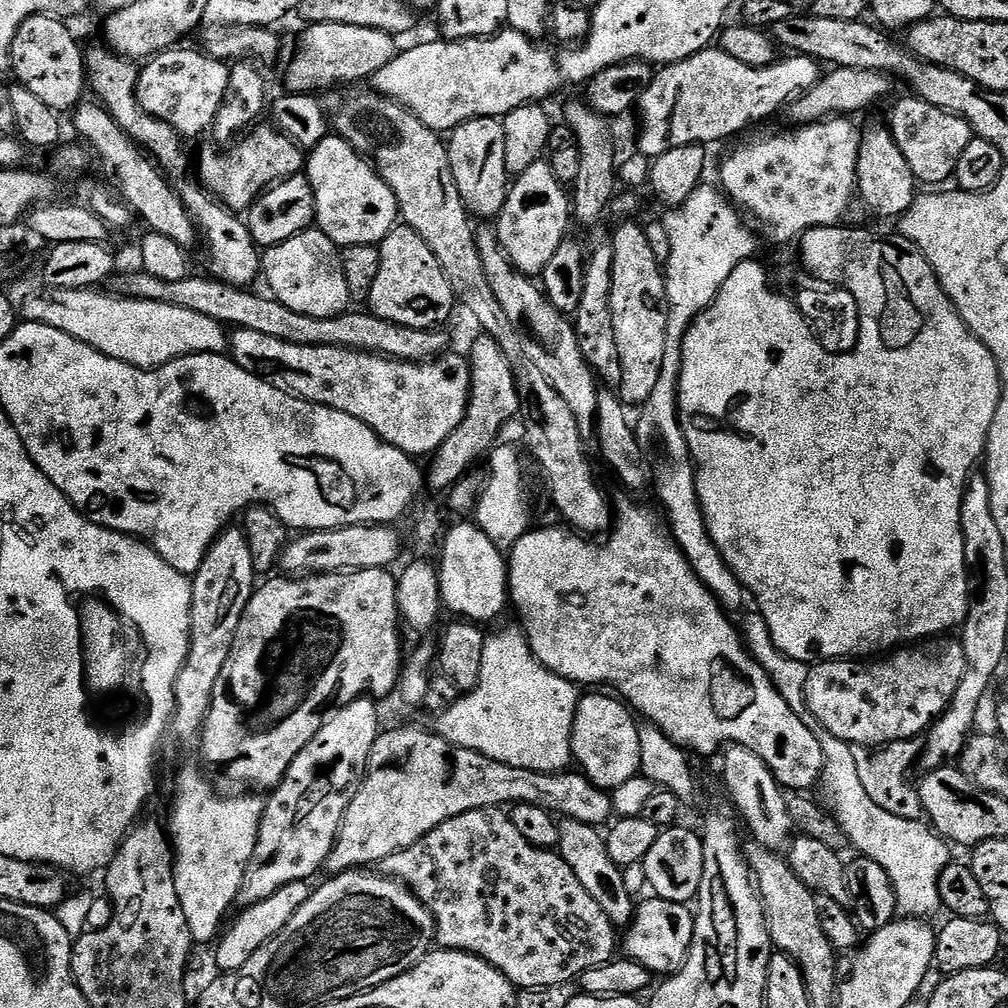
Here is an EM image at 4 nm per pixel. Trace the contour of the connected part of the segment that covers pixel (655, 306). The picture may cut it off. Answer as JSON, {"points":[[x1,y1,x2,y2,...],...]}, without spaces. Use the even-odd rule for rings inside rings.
{"points":[[624,222,610,237,614,266,612,267,612,290,610,312,614,318,614,336,618,342,618,356,622,362,622,378,618,395,625,405,642,406,658,383,662,374,662,357,666,355,666,272,662,262,654,258,650,238,646,238,641,225]]}

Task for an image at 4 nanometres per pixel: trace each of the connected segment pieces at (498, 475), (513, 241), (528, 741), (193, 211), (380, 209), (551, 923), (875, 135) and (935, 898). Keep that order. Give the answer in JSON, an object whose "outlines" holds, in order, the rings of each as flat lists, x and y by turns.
{"outlines":[[[501,443,487,457,488,480,483,485,480,501,476,504,474,523,502,550,510,550,533,527,532,500,528,497,528,480,524,477,524,460,520,452]],[[543,159,534,162,530,170,526,170,521,176,511,181,504,208,495,221,494,227,500,238,500,245,506,250,506,254,512,260,512,265,519,272,525,272,528,276,536,278,543,273,546,262,554,258,554,250,558,250,558,246,562,246,562,242,569,235,568,216,570,220,569,193,562,181,554,174,551,163]],[[519,627,504,628,497,636,489,635,485,639,482,678,478,686,456,698,460,700,453,699,449,708,438,716,434,728,452,744,486,754,486,758,494,758,494,762,506,762,510,766,539,772,563,772,574,760,572,727,581,695,581,689,572,681,536,661,528,638]],[[184,180,178,191,185,208,196,222,202,244,208,247,208,260,212,263,211,275,215,279,233,284,236,288,248,288,262,272,262,252,254,242,247,223,231,208,224,207,215,196,209,194,199,183]],[[329,134,311,149,306,160,306,175,312,183,314,198,316,199,315,227,327,234,338,246,349,244,374,244,379,245,385,240,392,229,397,227,400,207,396,201,394,190,380,177,380,173,367,159,356,153,357,149,350,142,346,142,339,134]],[[500,808,458,814,458,818,430,830,414,846,381,860,378,868,408,887,428,907,436,923,436,944,441,949,481,956,517,990,573,983,586,970,602,966,617,955,617,926,586,892,559,852,539,848,522,838,511,815]],[[891,127,872,128,861,135,856,167,856,191,859,199,864,199,874,211,893,218,903,216,916,200,916,175,914,170,910,170,910,162,906,162,906,154,902,154,898,142,892,137]],[[825,735,820,745,824,751,822,788,828,791,828,800,832,803,828,804,850,840,851,847,859,855,868,856,878,862,890,874,897,909,905,917,932,918,928,916,942,908,938,878,942,878,942,870,950,863,949,841,929,827,923,819,910,821,882,810,862,786,853,745,830,735]]]}

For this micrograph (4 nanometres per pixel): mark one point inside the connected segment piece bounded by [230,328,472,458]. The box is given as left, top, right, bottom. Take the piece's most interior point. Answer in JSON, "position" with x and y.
{"position":[414,406]}

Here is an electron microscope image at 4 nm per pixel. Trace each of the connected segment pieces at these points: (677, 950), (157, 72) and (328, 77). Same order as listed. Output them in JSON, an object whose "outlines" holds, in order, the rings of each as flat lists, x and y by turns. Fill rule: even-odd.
{"outlines":[[[651,898,635,909,632,923,627,927,628,937,623,937,622,948,627,959,637,960,646,970,660,978,674,976,688,961,692,939,696,929,696,918,688,904,679,904,659,898],[660,975,660,976,659,976]],[[173,46,156,53,140,68,136,83,136,101,154,118,166,122,181,137,206,133,213,127,230,82,229,65,225,61,196,48]],[[308,24,300,36,300,49,288,64,288,88,292,94,316,94,319,88,332,88,335,84,352,86,357,82,368,82,382,66,395,58,397,41,382,30,366,26,345,24]]]}

